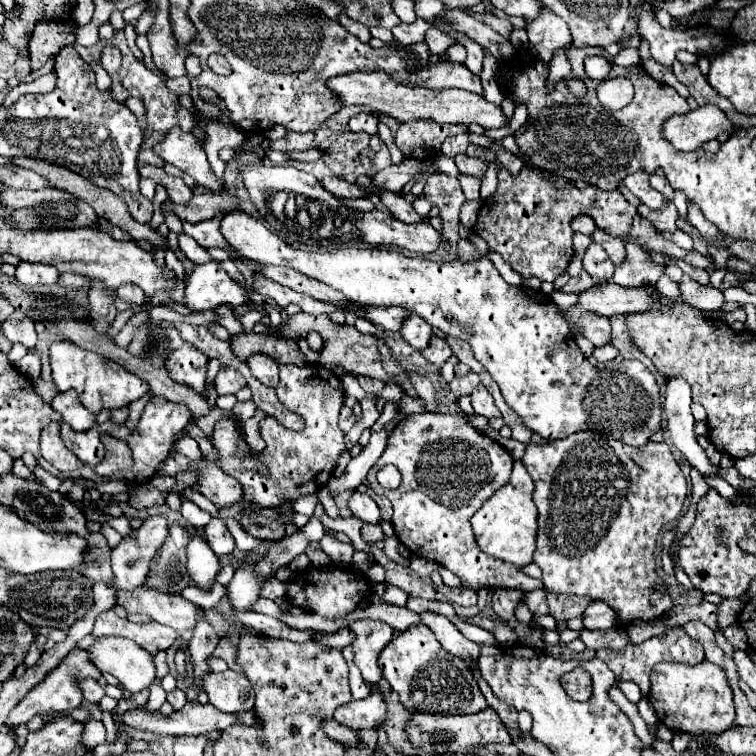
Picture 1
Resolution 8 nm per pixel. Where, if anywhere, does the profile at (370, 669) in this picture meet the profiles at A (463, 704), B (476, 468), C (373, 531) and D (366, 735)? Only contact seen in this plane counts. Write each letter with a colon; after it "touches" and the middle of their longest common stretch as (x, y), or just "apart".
A: touches (380, 653)
B: apart
C: apart
D: apart

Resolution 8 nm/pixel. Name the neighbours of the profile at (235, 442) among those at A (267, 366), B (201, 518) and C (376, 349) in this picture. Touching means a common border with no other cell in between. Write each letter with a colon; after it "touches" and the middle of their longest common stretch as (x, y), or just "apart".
A: touches (278, 376)
B: apart
C: touches (324, 367)

